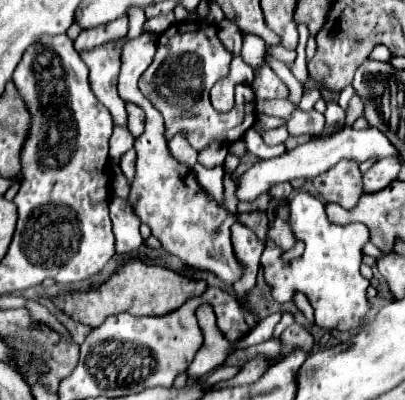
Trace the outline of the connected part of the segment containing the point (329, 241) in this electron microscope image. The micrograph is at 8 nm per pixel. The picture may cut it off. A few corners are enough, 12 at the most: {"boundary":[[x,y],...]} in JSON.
{"boundary":[[304,191],[288,199],[306,249],[260,265],[278,303],[304,293],[318,327],[350,331],[368,309],[360,275],[368,229],[330,223]]}

